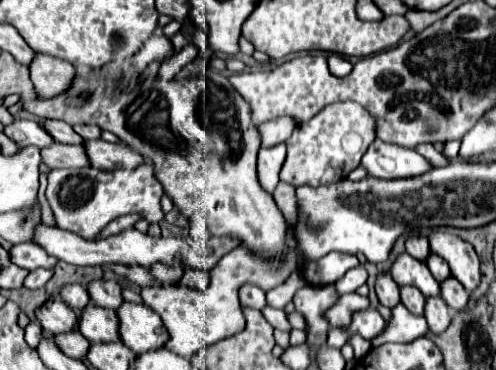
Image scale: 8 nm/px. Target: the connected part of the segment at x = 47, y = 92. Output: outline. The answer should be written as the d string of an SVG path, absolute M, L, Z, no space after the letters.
M36 52L30 62L30 78L40 98L52 98L52 94L62 94L72 84L74 76L76 70L70 62L64 62L50 54Z

